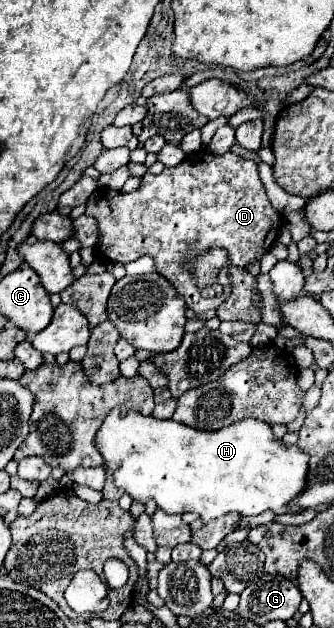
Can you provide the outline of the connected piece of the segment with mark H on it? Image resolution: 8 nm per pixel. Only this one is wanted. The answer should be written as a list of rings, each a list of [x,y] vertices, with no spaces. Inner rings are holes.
[[[116,408],[102,422],[94,442],[104,458],[104,470],[112,474],[114,486],[122,488],[128,496],[132,496],[134,502],[146,504],[148,500],[156,500],[158,508],[162,508],[166,514],[198,512],[204,522],[226,512],[238,512],[240,516],[256,516],[268,508],[276,514],[296,512],[288,506],[288,502],[302,492],[308,470],[308,456],[302,454],[302,450],[296,446],[286,446],[272,434],[272,428],[266,422],[254,418],[238,420],[212,432],[196,430],[174,420],[144,416],[136,410],[122,416]]]

